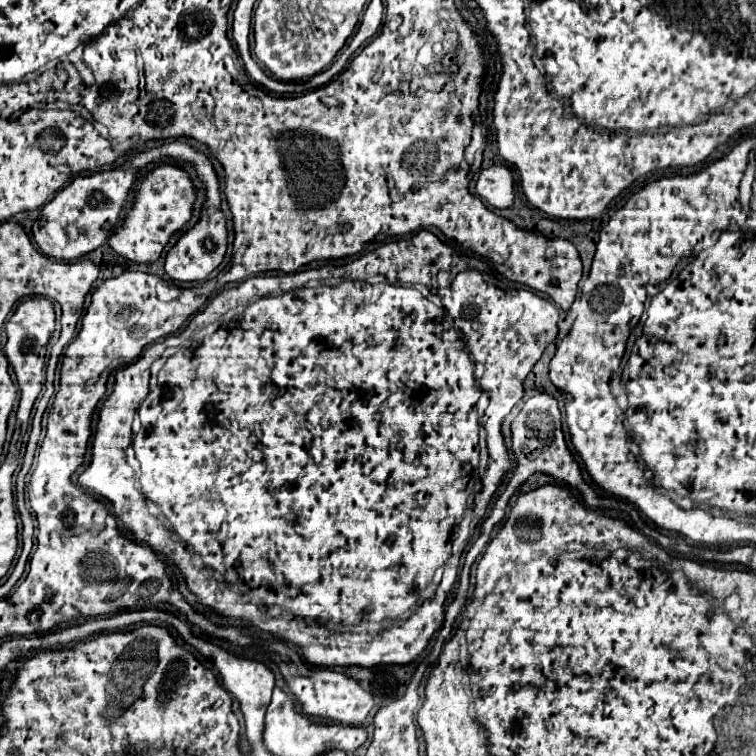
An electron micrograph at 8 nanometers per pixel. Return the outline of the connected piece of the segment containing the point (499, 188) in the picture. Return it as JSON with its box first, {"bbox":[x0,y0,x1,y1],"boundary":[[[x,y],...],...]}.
{"bbox":[476,165,514,209],"boundary":[[[492,165],[480,173],[476,193],[496,209],[508,209],[514,203],[514,179],[506,165]]]}

